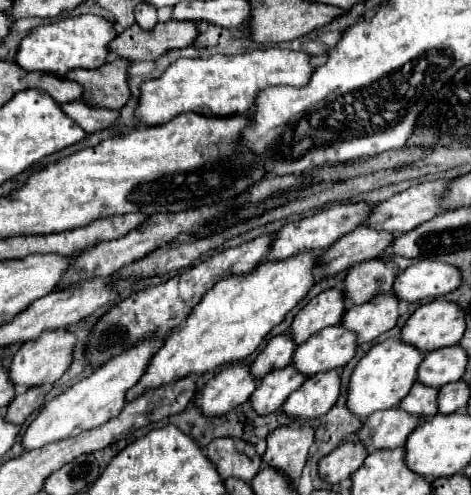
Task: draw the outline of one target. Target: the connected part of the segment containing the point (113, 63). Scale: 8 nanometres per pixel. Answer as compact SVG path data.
M112 57L96 69L74 69L66 79L74 79L84 87L84 103L90 107L122 109L130 99L128 69L132 61Z

